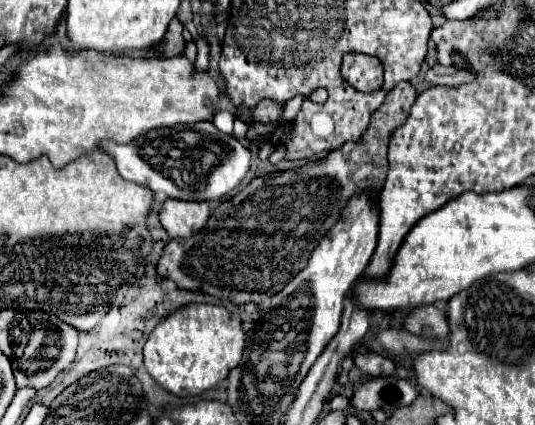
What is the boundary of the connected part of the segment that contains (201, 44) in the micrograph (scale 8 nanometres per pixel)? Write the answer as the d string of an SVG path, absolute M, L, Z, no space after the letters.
M199 37L197 39L197 47L199 47L199 55L197 55L195 67L201 69L201 71L207 71L209 69L209 47L207 47L207 41Z

